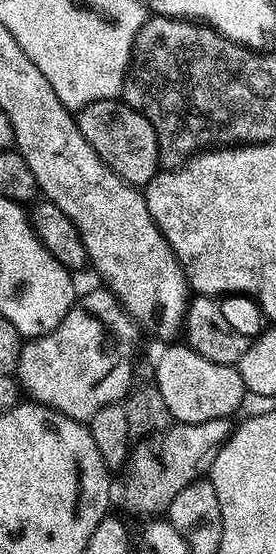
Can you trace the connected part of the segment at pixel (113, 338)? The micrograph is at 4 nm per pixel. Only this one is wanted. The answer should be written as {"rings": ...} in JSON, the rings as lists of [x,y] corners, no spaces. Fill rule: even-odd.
{"rings":[[[109,289],[102,290],[94,291],[83,299],[81,296],[80,301],[75,302],[66,314],[64,321],[60,321],[60,325],[52,329],[49,335],[40,335],[37,339],[23,342],[22,352],[18,358],[16,378],[19,388],[25,394],[27,391],[30,394],[27,396],[33,402],[51,407],[53,411],[62,411],[68,417],[79,421],[89,421],[100,409],[113,403],[122,403],[136,375],[136,358],[134,359],[133,355],[136,324],[120,309],[114,292]],[[98,315],[114,315],[114,335],[102,324],[102,319]]]}

